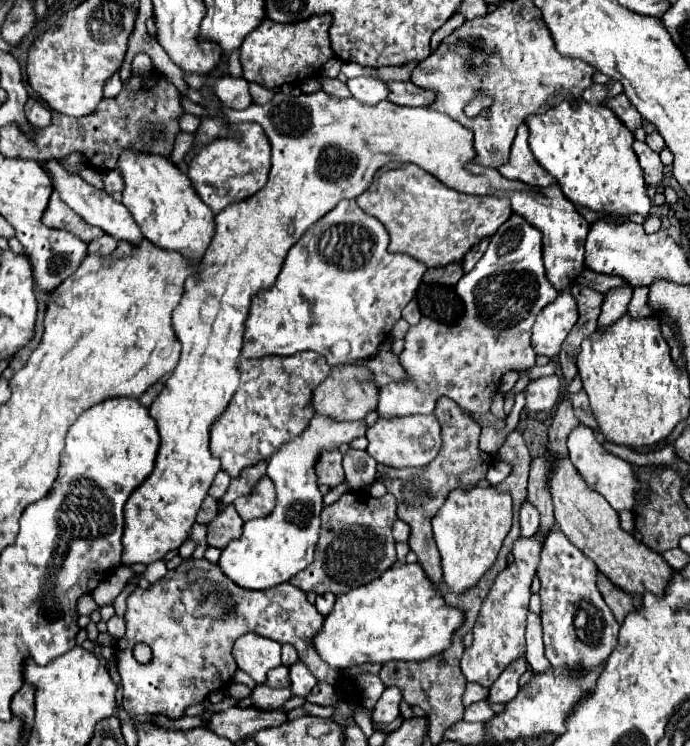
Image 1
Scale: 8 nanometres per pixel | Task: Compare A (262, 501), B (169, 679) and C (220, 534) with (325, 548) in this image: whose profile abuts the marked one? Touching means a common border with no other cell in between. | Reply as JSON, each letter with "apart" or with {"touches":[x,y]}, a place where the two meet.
{"A":"apart","B":{"touches":[297,587]},"C":"apart"}

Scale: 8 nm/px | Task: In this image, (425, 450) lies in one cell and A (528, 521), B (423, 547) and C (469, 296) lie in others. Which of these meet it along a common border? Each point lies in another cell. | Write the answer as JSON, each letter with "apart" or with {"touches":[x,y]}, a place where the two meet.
{"A":"apart","B":{"touches":[428,462]},"C":{"touches":[405,415]}}

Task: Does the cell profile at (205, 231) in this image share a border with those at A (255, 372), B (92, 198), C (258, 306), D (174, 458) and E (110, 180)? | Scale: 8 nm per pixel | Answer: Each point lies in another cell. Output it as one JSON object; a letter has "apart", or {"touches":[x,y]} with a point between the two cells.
{"A":"apart","B":{"touches":[133,219]},"C":"apart","D":{"touches":[211,239]},"E":{"touches":[123,180]}}

